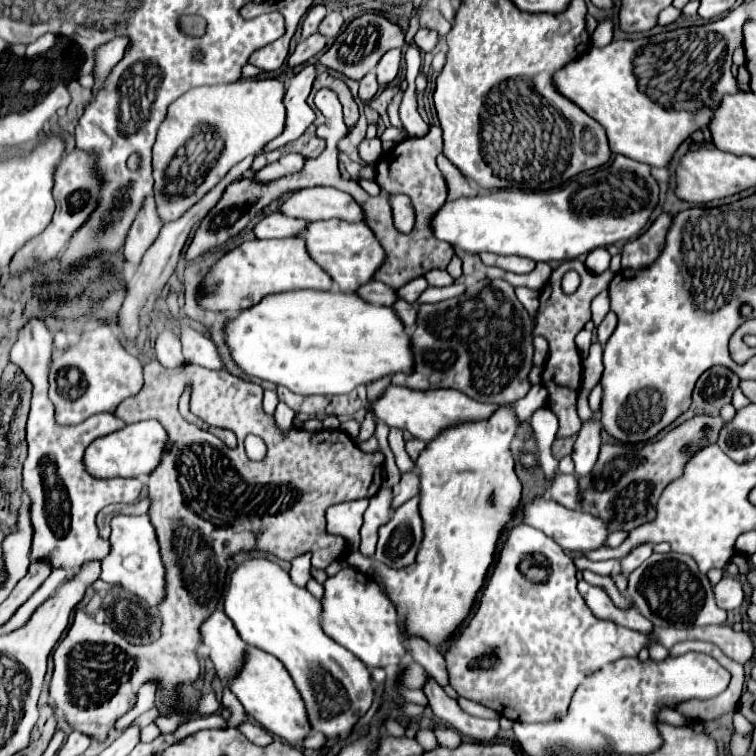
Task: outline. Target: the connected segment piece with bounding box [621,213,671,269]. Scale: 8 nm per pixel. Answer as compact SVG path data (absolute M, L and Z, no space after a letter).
M663 213L659 215L653 225L639 235L633 241L627 241L623 245L623 259L621 259L621 267L623 269L641 269L641 267L649 267L663 251L665 245L665 233L669 229L671 223L671 215Z

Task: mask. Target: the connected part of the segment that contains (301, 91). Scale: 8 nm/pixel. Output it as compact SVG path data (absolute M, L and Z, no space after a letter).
M305 65L297 75L293 75L287 83L287 93L285 93L285 109L287 109L287 123L285 123L285 131L279 135L279 139L273 139L273 143L265 145L261 149L261 153L265 151L273 151L279 149L281 145L299 139L307 127L315 121L315 113L311 111L311 107L307 105L307 97L311 93L315 81L315 67L313 65Z

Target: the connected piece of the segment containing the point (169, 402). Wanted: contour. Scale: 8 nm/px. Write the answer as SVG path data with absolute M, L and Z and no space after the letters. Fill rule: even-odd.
M201 367L201 371L189 371L189 373L191 379L195 381L190 385L190 411L212 427L233 431L239 445L237 449L229 449L221 439L199 429L197 425L187 423L179 415L177 403L189 383L145 383L135 397L125 399L115 411L115 415L119 415L125 423L157 419L169 433L169 447L163 453L161 465L149 475L149 497L151 497L149 517L157 529L161 557L167 569L165 575L167 593L163 603L159 605L163 623L161 637L151 645L133 649L133 645L125 641L119 633L115 633L109 625L99 625L93 617L89 617L79 609L75 613L71 629L67 631L67 637L57 645L53 653L51 699L55 707L65 713L67 723L73 729L97 741L105 741L107 733L113 729L113 723L133 707L135 693L145 681L159 679L165 699L169 703L177 703L177 699L173 697L175 685L189 683L199 677L199 661L195 657L195 647L201 643L199 625L217 609L217 603L223 597L227 579L227 559L233 553L261 549L283 561L291 561L297 555L311 553L313 567L325 569L331 561L339 559L347 551L345 539L329 535L325 531L325 509L335 503L373 497L379 491L379 477L383 463L381 453L373 455L363 453L361 449L357 449L355 441L345 431L339 429L331 431L321 429L315 433L309 433L305 429L281 431L275 419L263 411L261 407L263 389L257 383L237 379L227 371L211 371L205 367ZM249 433L255 433L265 441L267 457L263 461L251 461L245 455L243 441Z

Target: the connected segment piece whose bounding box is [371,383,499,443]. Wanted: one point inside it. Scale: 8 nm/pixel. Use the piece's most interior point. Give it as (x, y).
(423, 413)

